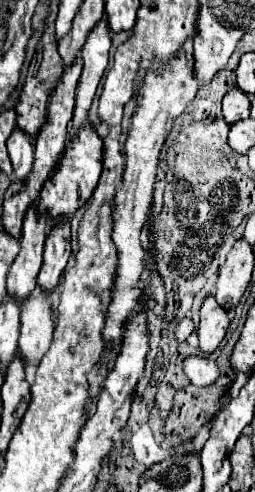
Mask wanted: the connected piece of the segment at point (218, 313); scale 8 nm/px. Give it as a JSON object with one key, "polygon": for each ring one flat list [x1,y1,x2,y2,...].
{"polygon":[[213,296,205,298,201,306,201,322,197,328,199,336,199,348,203,354,213,354,221,340,225,338,229,328,229,318,227,312,215,302]]}

